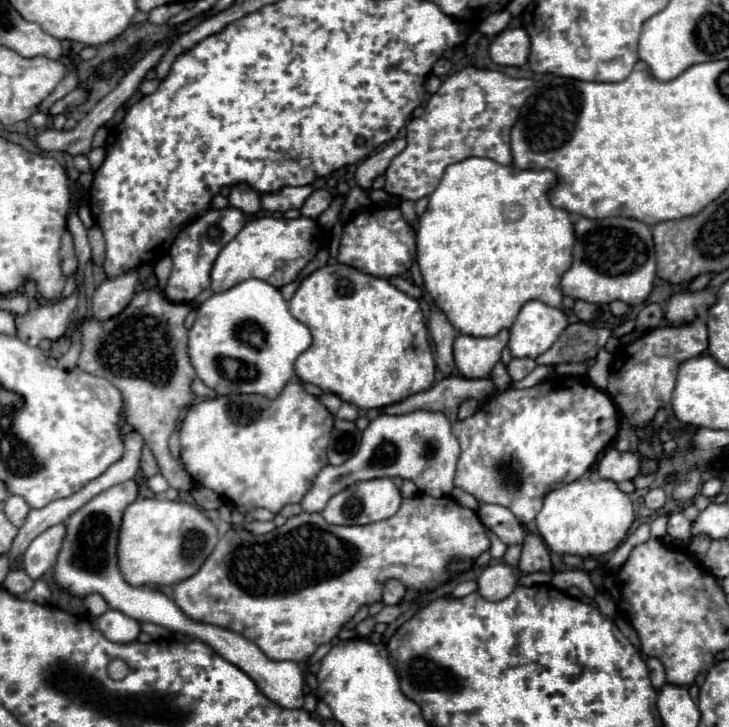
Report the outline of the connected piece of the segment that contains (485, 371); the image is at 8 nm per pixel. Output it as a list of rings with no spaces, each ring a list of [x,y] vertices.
[[[508,331],[494,337],[472,337],[458,333],[454,343],[454,363],[468,379],[488,377],[492,367],[500,361],[502,349],[508,345]]]

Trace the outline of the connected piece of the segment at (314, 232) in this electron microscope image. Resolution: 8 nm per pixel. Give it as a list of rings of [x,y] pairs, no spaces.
[[[256,217],[244,225],[244,229],[220,251],[214,261],[210,279],[212,291],[222,293],[246,279],[262,279],[272,287],[284,287],[292,283],[306,263],[314,257],[312,249],[320,249],[322,237],[320,227],[314,219],[274,219],[274,217]]]

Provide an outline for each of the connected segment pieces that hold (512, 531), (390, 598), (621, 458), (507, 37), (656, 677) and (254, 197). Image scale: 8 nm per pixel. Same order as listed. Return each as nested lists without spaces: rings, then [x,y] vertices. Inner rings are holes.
[[[482,505],[482,523],[492,529],[498,539],[506,545],[524,545],[526,531],[522,529],[522,523],[500,505]]]
[[[388,581],[384,587],[384,605],[398,605],[406,595],[406,587],[400,581]]]
[[[614,447],[606,451],[602,461],[598,463],[598,475],[602,479],[610,479],[614,483],[632,481],[640,473],[640,461],[632,453],[620,453]]]
[[[504,29],[490,45],[490,57],[498,65],[522,67],[528,63],[530,39],[524,29]]]
[[[648,659],[648,669],[650,669],[650,679],[652,679],[652,685],[654,689],[660,689],[664,683],[666,683],[666,677],[664,677],[664,667],[658,659]]]
[[[240,183],[240,185],[232,187],[228,201],[230,201],[232,207],[244,211],[246,215],[256,215],[262,209],[262,205],[260,205],[260,193],[254,191],[252,187],[248,187],[246,183]]]

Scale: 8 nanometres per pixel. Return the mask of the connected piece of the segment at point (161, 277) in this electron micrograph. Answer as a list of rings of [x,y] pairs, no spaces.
[[[166,255],[166,257],[162,257],[162,259],[156,263],[156,267],[154,267],[154,273],[156,273],[156,277],[158,277],[158,287],[160,287],[160,291],[166,289],[170,271],[172,271],[172,259]]]

